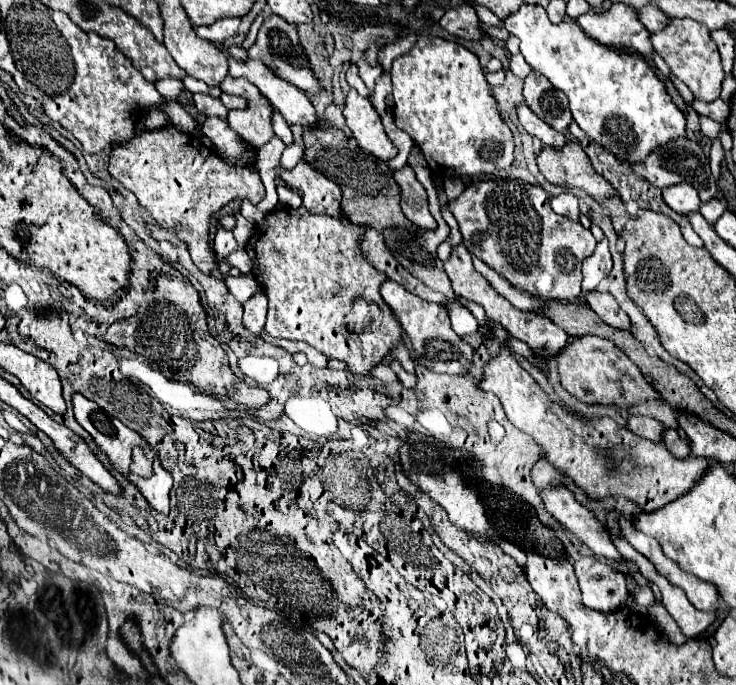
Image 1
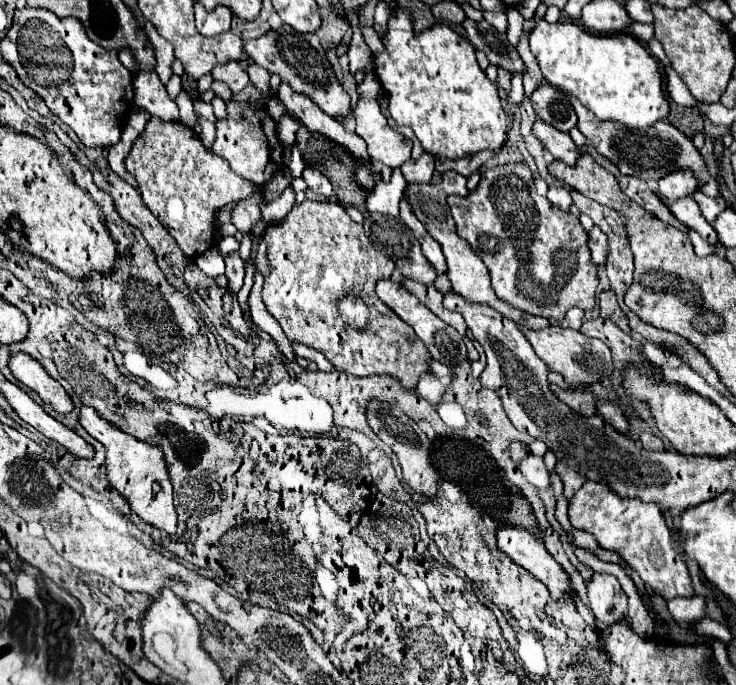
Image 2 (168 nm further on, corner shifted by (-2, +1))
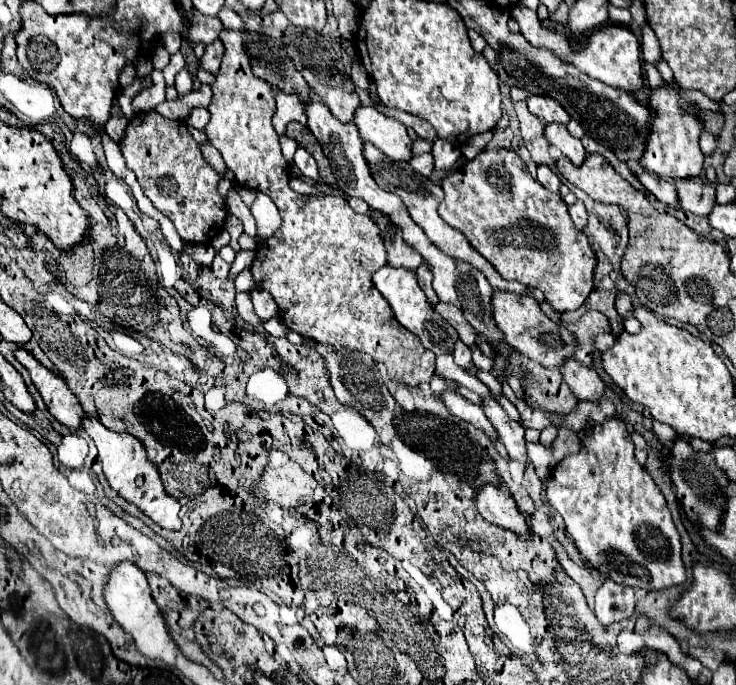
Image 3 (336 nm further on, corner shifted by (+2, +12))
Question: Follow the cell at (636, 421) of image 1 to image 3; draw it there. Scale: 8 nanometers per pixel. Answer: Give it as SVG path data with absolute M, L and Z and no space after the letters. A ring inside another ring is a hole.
M570 358L570 360L564 364L562 376L564 376L566 384L568 384L570 390L576 394L578 400L598 402L598 400L604 396L606 386L604 386L604 382L600 380L600 376L596 374L596 370L578 364L574 358Z

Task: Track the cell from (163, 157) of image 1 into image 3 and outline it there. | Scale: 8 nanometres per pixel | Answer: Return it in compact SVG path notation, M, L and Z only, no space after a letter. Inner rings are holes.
M156 110L136 114L126 128L120 150L128 168L136 174L144 194L152 204L172 220L174 228L186 242L208 244L224 228L226 206L216 186L224 178L200 154L200 148L182 120L164 118Z

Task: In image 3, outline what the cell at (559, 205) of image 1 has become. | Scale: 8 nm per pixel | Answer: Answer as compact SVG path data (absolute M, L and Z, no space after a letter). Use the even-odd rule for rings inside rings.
M538 166L538 182L550 192L558 192L560 188L560 178L548 166Z

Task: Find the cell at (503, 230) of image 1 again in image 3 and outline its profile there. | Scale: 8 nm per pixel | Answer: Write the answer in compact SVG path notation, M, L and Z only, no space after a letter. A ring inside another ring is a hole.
M506 148L484 150L472 162L466 162L460 170L450 172L442 180L446 198L442 200L438 214L454 228L458 228L468 242L504 276L506 280L522 282L528 288L544 292L548 304L558 312L578 310L594 288L596 256L588 244L586 234L578 232L568 214L568 204L560 194L548 192L538 180L534 180L524 160Z

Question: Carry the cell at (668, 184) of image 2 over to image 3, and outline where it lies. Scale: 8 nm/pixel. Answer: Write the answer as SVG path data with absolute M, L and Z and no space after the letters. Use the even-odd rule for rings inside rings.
M664 88L650 92L650 104L654 110L652 132L646 144L646 152L640 158L640 166L646 172L656 174L658 178L684 180L684 178L698 176L702 170L704 154L698 146L702 124L696 118L696 106L688 100L682 100L674 90L664 90Z

